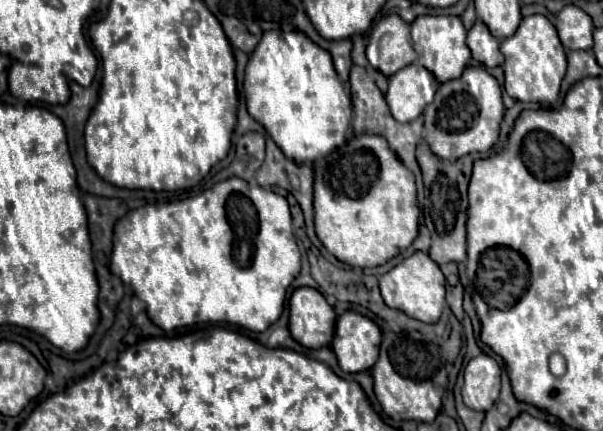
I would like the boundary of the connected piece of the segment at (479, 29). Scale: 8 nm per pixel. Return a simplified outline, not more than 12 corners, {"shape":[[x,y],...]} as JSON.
{"shape":[[476,19],[466,45],[486,67],[504,63],[500,43]]}

